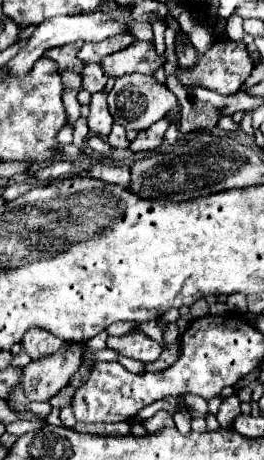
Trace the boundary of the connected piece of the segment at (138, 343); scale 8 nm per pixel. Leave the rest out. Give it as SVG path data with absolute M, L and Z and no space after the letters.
M135 332L135 334L125 334L119 338L111 338L107 340L107 348L117 350L121 356L127 358L135 358L141 360L143 364L147 362L155 362L161 354L161 344L157 344L155 340L151 340L149 336L145 336L143 332Z

